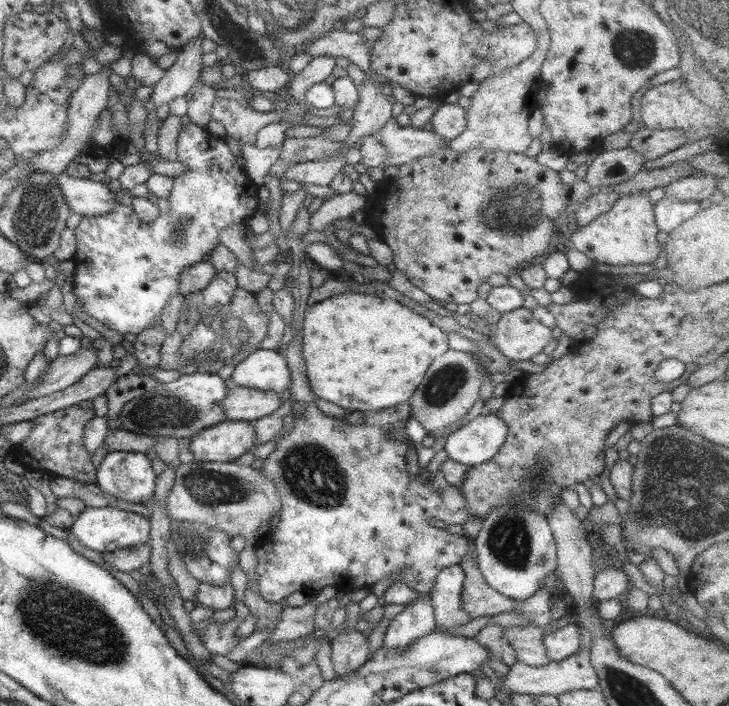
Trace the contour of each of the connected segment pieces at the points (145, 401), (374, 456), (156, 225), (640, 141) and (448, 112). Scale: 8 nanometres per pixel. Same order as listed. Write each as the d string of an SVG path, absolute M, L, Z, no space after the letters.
M184 374L174 382L160 384L126 402L119 412L120 428L142 436L172 436L183 440L210 425L227 420L221 402L230 392L231 385L220 378L219 374Z
M300 402L304 406L304 412L300 417L293 416L293 425L289 432L283 428L280 433L275 434L274 441L276 441L276 448L265 460L261 467L261 473L277 488L279 501L281 504L281 511L279 512L280 520L270 528L270 531L264 535L255 549L257 554L258 564L256 565L258 580L258 594L266 602L280 603L284 598L288 597L295 591L304 591L311 594L318 594L326 586L333 586L340 595L348 594L358 589L369 588L379 580L388 580L392 574L396 574L401 570L400 581L404 582L406 586L412 588L420 594L428 595L432 588L434 588L435 576L446 567L460 564L463 557L468 553L468 536L451 534L449 531L439 529L429 525L429 520L442 520L447 525L449 524L464 524L470 518L469 510L467 508L467 500L463 496L463 492L459 487L446 487L439 490L433 487L432 482L420 483L418 475L410 475L410 468L408 468L407 455L408 444L399 442L399 440L391 440L391 436L387 434L387 429L406 428L406 421L411 414L411 403L402 403L400 406L382 408L381 411L365 411L366 423L351 424L346 423L346 419L337 419L332 416L327 416L316 407L315 402Z
M190 122L185 127L182 126L182 130L177 137L177 160L186 165L186 170L173 180L173 186L168 199L168 210L165 213L160 213L156 220L145 223L140 220L140 217L134 212L134 209L130 206L126 206L122 203L116 203L113 209L110 209L105 215L102 216L87 216L79 220L79 223L74 229L74 234L77 240L77 249L72 260L75 263L75 271L73 273L73 293L82 302L82 310L88 314L88 316L98 320L108 326L110 330L115 330L120 335L134 334L140 335L146 331L146 328L152 328L156 323L160 323L162 319L162 310L168 305L168 301L179 294L179 276L181 272L184 272L187 268L190 268L197 262L206 261L209 258L209 254L220 244L218 234L222 230L230 228L230 226L240 226L244 230L244 240L251 247L248 237L249 234L254 234L252 231L246 229L246 222L248 218L252 218L257 211L260 211L260 201L258 198L259 185L254 184L252 179L247 175L245 169L240 167L236 162L236 155L232 153L232 150L228 147L228 143L222 138L214 137L208 132L207 126L198 126Z
M638 129L628 140L627 147L640 152L646 160L656 160L684 144L685 138L682 131Z
M443 102L432 116L430 123L432 132L449 142L465 131L466 110L456 103Z

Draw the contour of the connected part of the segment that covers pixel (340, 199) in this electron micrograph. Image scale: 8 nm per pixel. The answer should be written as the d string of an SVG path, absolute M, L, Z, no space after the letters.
M350 191L337 194L333 198L325 200L320 208L311 215L311 230L322 231L327 225L334 223L336 219L345 219L365 207L367 197Z

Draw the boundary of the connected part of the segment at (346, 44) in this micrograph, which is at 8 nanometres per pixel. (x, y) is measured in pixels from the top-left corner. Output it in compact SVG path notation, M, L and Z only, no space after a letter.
M329 30L318 39L306 44L299 51L308 52L310 56L333 56L348 58L360 69L368 72L371 68L371 54L362 33L348 33L342 30Z

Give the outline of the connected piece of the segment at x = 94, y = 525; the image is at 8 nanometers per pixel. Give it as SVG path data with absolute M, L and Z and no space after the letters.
M110 504L104 508L86 507L69 528L76 538L92 550L101 553L112 552L124 548L132 548L139 544L146 544L150 540L151 519L146 519L140 514L131 511L116 509Z

